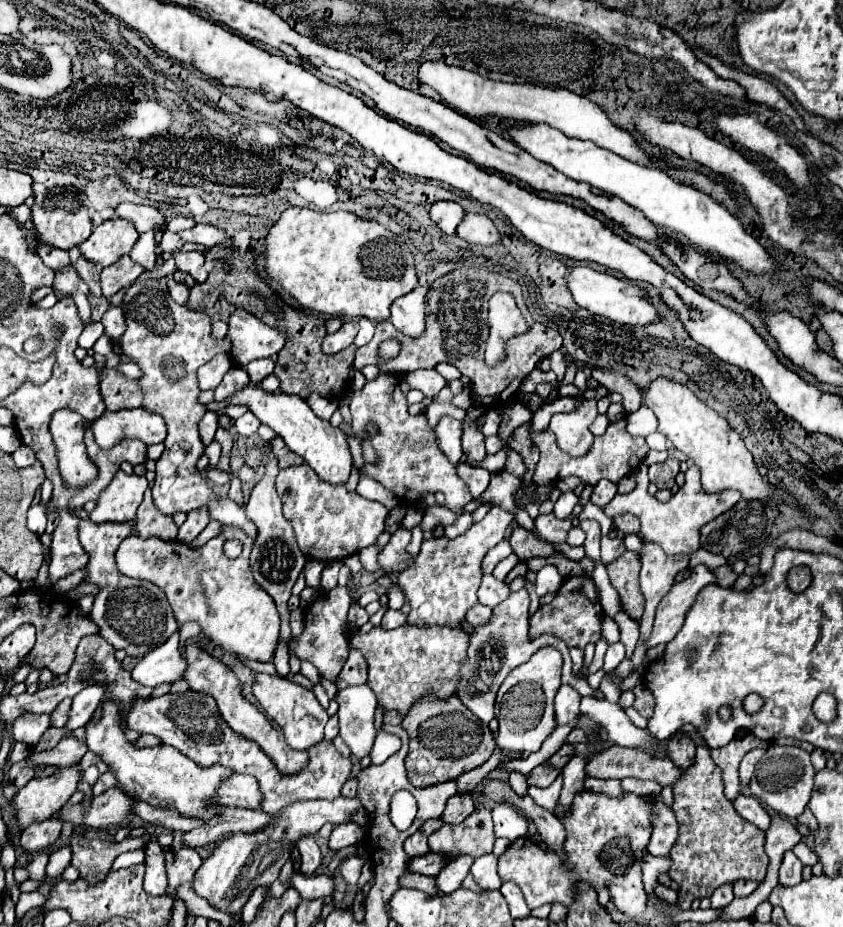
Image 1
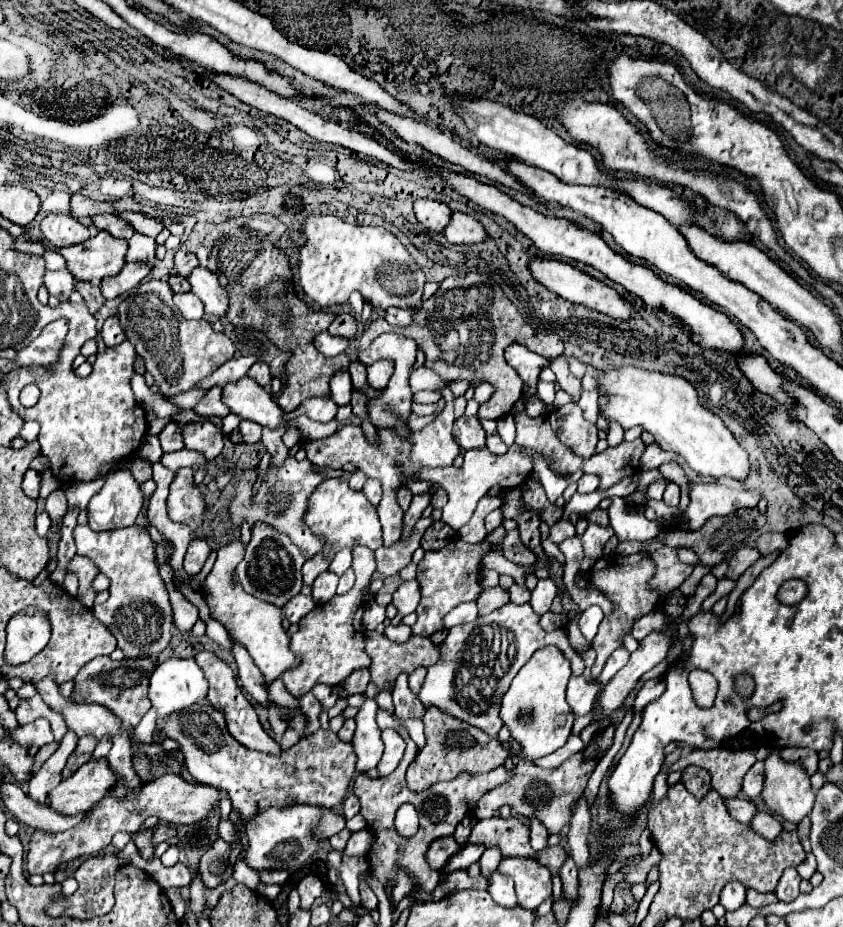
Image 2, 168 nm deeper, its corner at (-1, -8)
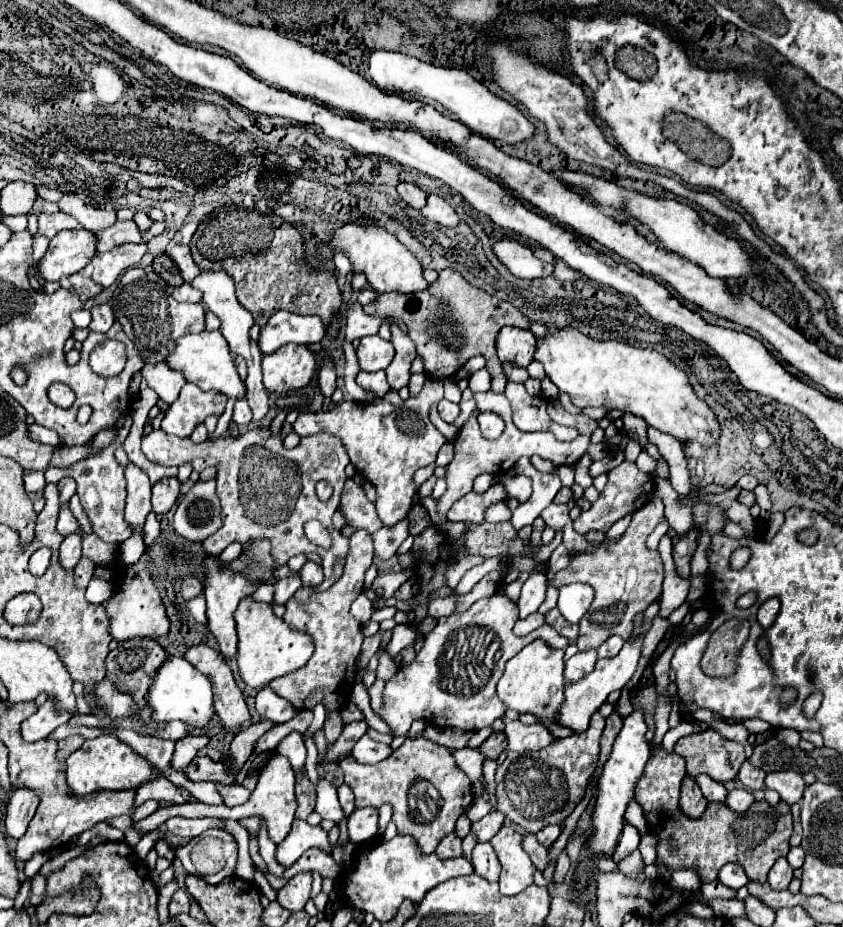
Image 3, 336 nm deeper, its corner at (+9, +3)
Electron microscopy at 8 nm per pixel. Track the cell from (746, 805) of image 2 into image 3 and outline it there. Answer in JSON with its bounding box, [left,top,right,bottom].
[694,775,726,801]

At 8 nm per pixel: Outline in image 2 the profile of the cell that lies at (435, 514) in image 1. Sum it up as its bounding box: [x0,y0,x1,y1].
[374,518,434,576]

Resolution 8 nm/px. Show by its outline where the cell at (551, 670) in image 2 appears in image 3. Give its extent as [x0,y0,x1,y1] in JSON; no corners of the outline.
[498,641,564,719]

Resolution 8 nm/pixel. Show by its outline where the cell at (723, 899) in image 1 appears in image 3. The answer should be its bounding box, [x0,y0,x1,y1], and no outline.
[718,863,750,889]

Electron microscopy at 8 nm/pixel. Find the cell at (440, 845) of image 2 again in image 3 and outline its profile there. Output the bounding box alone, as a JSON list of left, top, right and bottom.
[436,833,462,859]

